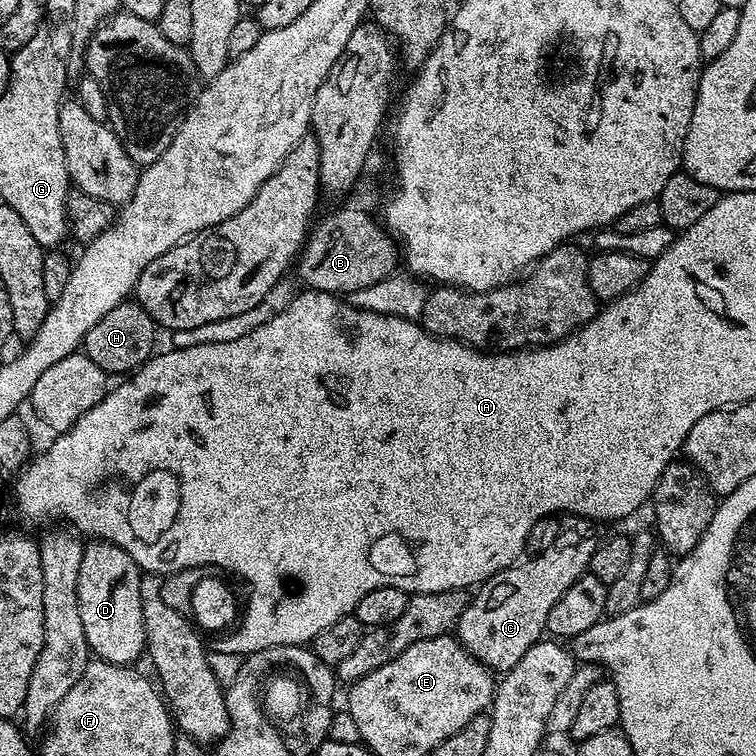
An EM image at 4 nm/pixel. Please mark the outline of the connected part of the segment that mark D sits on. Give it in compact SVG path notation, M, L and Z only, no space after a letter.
M97 541L85 547L82 570L78 570L78 602L82 610L82 630L86 630L86 642L95 659L132 666L139 656L145 655L141 575L134 558L117 544Z

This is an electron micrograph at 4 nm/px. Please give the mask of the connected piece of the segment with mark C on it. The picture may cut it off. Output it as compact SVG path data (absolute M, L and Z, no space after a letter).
M572 518L569 521L537 556L529 555L523 562L511 568L503 568L501 572L485 580L479 585L477 592L480 593L473 595L462 610L454 635L475 660L482 662L493 673L510 671L521 660L522 654L526 654L530 646L542 639L546 632L546 614L550 614L554 602L558 602L558 598L562 598L562 594L566 594L566 590L570 590L570 586L574 586L574 582L578 582L578 578L588 572L590 558L594 558L594 550L598 550L600 545L601 533L596 533L597 525L587 518Z

